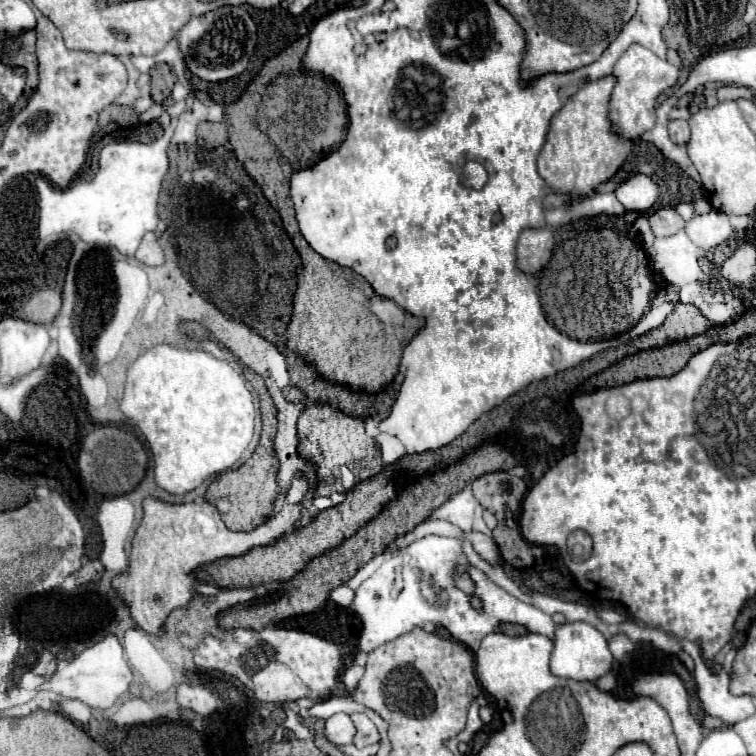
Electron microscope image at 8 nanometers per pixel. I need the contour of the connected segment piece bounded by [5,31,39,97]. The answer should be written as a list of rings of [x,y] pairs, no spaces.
[[[27,31],[19,39],[9,39],[5,47],[5,59],[11,67],[25,67],[27,69],[27,87],[25,97],[29,97],[37,83],[39,83],[39,61],[37,61],[37,45],[35,45],[35,31]]]

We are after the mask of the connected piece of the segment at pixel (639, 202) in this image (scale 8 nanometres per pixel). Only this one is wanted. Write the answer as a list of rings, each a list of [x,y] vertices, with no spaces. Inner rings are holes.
[[[635,173],[619,183],[619,187],[615,189],[615,197],[629,211],[647,211],[655,205],[659,197],[659,187],[651,177]]]

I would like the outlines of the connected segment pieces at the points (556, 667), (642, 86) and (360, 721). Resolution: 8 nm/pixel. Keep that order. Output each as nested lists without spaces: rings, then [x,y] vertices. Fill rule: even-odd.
[[[563,623],[555,627],[553,653],[551,653],[551,673],[555,677],[565,677],[573,681],[595,681],[603,677],[613,665],[613,655],[607,647],[607,639],[589,623]]]
[[[635,43],[619,57],[613,75],[617,77],[617,85],[613,89],[611,103],[609,103],[609,117],[615,123],[617,133],[631,139],[639,137],[641,133],[649,131],[655,125],[655,99],[667,87],[675,85],[679,77],[679,69],[675,65],[669,65],[669,61],[655,57],[643,45]]]
[[[353,713],[351,719],[353,719],[355,727],[357,727],[357,735],[379,735],[377,727],[363,713]]]

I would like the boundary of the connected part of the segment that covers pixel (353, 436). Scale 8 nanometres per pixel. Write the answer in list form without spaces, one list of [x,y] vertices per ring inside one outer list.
[[[323,403],[309,405],[297,423],[299,431],[299,453],[311,459],[317,465],[317,495],[347,493],[357,481],[365,481],[377,475],[383,467],[381,451],[375,445],[375,439],[365,433],[365,419],[345,415],[341,409]]]

